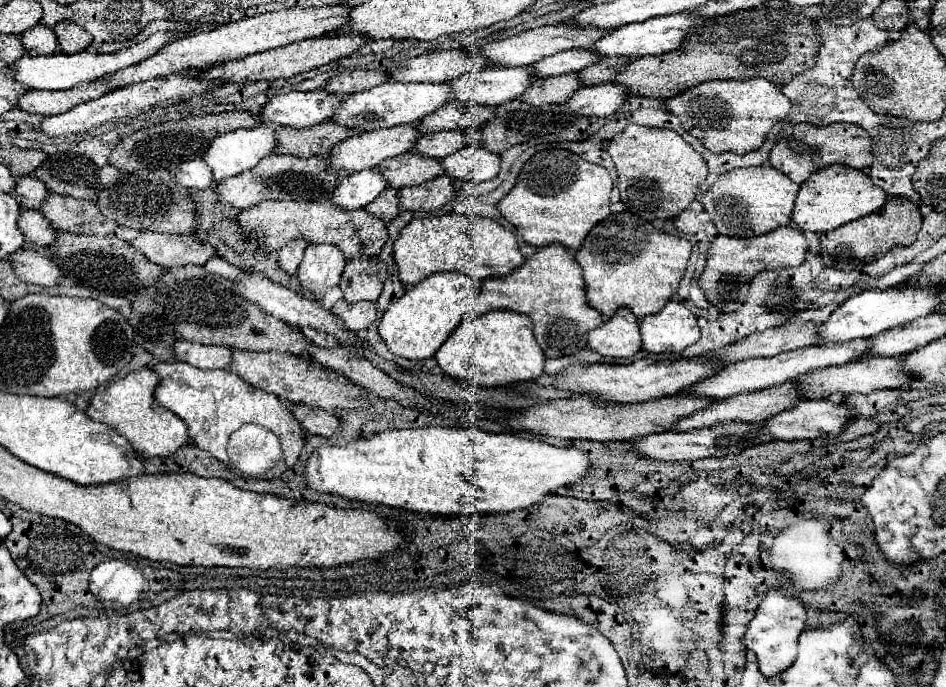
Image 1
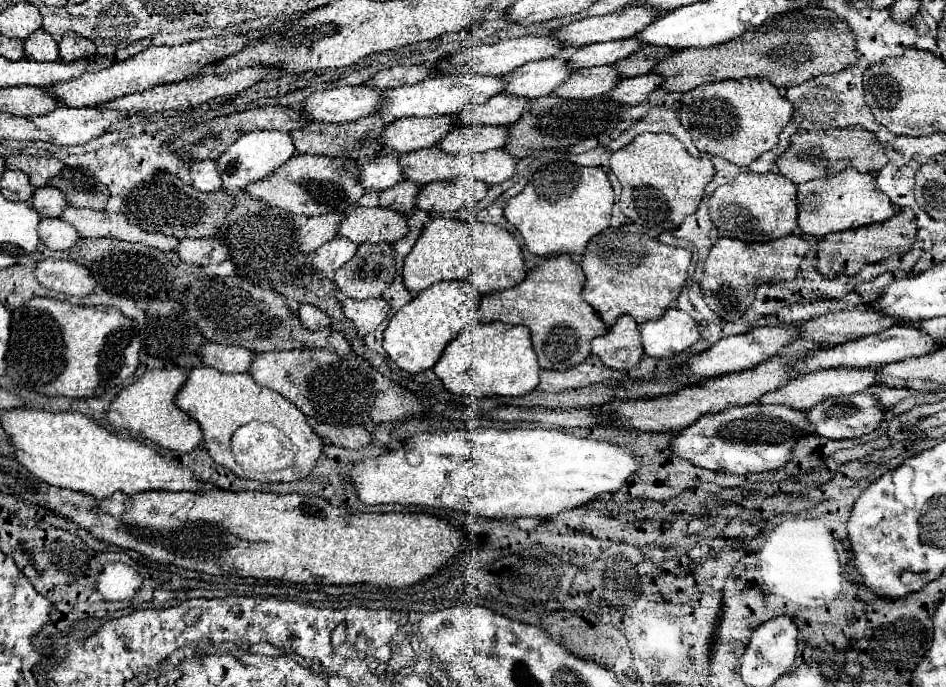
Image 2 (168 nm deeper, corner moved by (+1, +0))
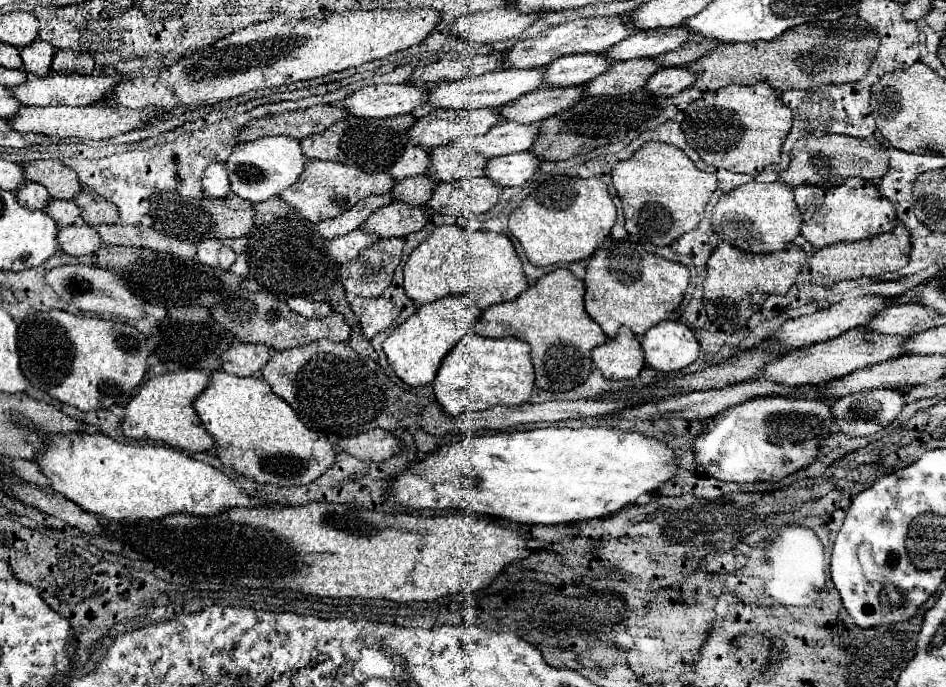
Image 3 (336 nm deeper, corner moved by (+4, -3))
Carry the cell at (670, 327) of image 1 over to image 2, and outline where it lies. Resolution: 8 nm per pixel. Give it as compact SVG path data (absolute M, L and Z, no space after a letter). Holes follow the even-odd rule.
M670 307L660 319L642 323L640 335L648 357L674 357L700 339L700 329L688 313Z

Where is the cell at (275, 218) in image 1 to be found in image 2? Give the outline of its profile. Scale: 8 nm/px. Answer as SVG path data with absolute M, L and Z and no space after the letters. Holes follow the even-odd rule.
M350 207L338 225L340 237L356 243L394 243L406 235L406 219L382 207Z

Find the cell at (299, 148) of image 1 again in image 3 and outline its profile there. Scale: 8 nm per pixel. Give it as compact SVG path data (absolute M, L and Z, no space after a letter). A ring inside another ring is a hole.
M347 116L347 120L341 120L327 128L325 134L315 134L305 140L301 140L301 148L307 158L317 160L333 160L343 164L357 164L361 170L367 172L381 172L389 170L401 152L409 144L409 128L415 124L415 116L393 116L393 118L355 118ZM401 130L401 134L399 134Z

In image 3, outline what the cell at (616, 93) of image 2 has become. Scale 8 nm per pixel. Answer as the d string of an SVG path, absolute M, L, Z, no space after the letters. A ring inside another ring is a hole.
M673 66L673 68L661 68L651 76L647 82L649 92L655 96L675 96L687 88L693 86L695 74L687 66Z

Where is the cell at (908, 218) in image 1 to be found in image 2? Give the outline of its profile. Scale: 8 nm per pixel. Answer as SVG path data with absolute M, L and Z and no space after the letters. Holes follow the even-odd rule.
M900 209L880 225L866 225L864 229L850 229L848 233L832 233L818 239L818 271L822 275L856 275L860 265L878 263L890 255L904 255L910 251L916 237L916 215L912 209Z

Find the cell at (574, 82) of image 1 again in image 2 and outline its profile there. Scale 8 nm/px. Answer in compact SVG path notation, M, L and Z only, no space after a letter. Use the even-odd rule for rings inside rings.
M610 65L604 67L588 67L570 73L562 85L554 89L554 95L564 99L592 99L608 93L614 83L620 79Z

